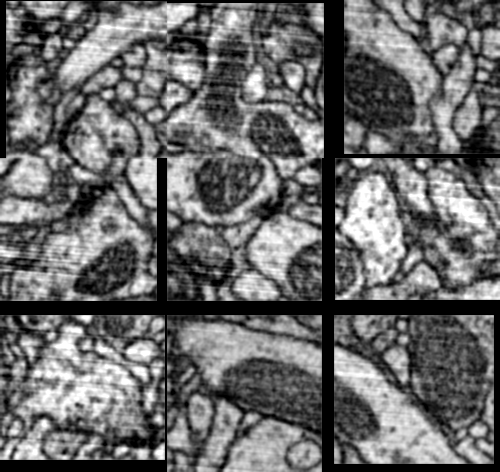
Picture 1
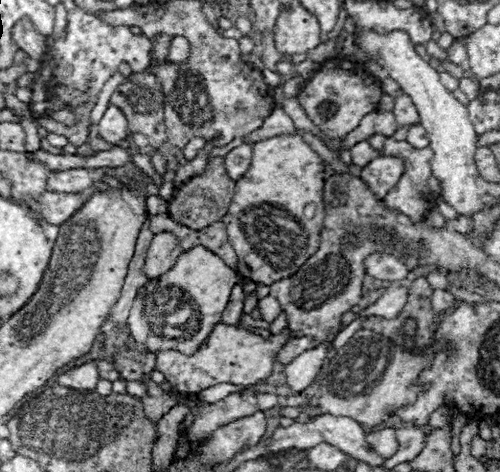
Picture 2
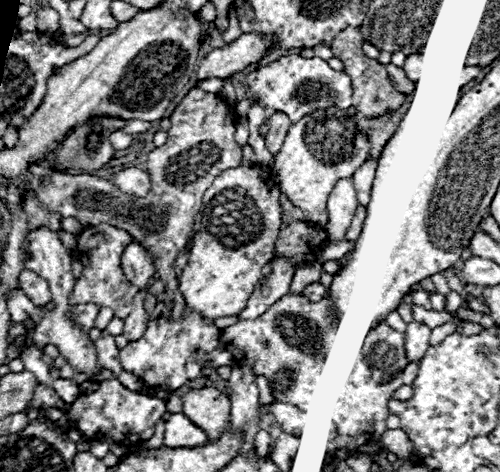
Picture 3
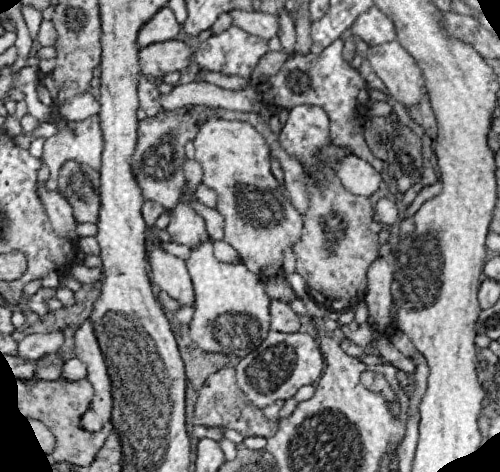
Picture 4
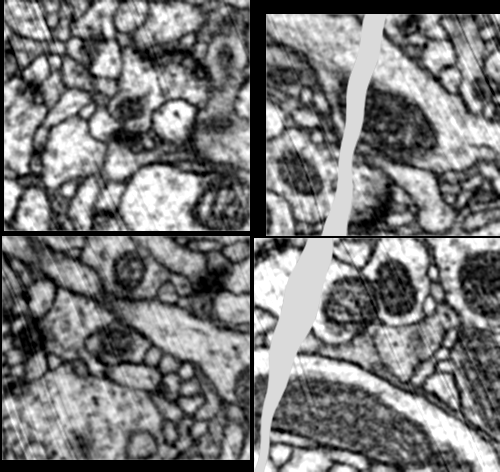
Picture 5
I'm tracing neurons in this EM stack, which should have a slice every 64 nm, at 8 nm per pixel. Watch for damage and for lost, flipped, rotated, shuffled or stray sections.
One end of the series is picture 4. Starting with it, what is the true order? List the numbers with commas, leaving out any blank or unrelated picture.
4, 5, 3, 1, 2

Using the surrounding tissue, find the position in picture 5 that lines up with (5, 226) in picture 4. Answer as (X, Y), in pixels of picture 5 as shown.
(103, 427)

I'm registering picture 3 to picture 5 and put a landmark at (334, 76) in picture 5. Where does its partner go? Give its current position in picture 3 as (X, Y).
(102, 107)

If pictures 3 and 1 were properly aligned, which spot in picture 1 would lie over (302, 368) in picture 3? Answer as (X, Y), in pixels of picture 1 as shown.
(83, 263)

